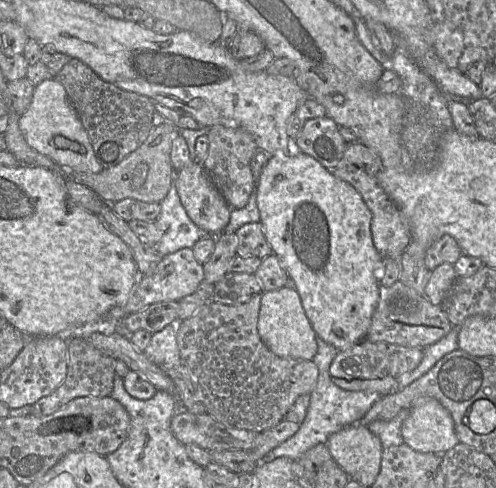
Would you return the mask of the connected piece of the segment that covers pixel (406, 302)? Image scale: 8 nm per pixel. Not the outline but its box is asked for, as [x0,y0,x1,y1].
[365,280,452,348]

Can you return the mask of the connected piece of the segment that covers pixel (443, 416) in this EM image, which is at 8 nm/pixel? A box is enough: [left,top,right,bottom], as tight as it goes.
[401,398,459,454]

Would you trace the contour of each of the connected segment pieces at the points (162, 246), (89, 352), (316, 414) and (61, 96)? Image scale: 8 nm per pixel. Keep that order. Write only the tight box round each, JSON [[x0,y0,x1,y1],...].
[[154,180,217,257],[31,337,116,416],[263,334,381,462],[19,77,103,173]]

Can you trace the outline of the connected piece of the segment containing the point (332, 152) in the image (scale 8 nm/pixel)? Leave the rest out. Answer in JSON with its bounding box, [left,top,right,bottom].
[296,116,348,171]

